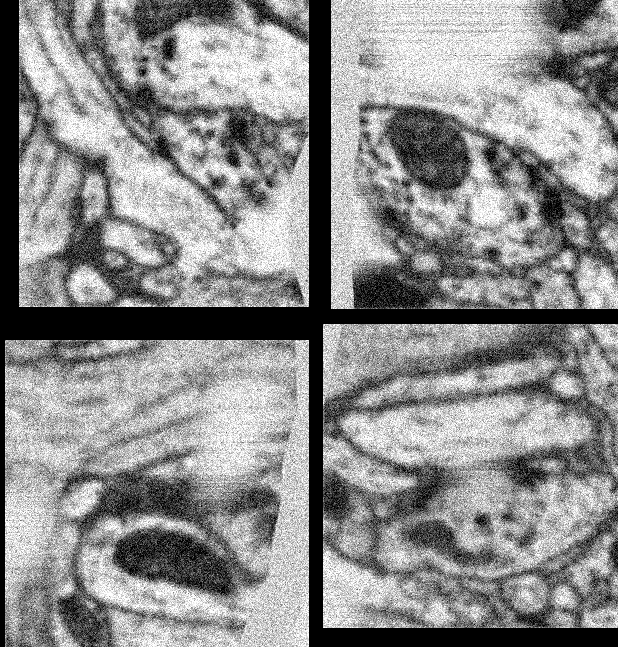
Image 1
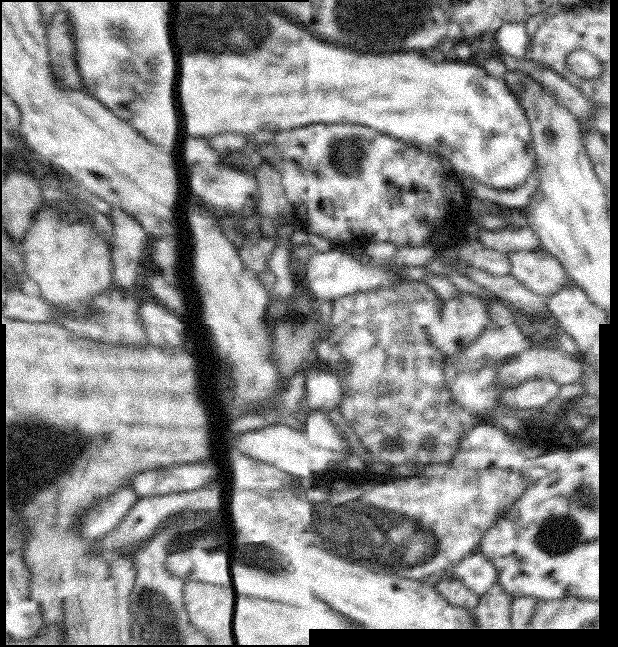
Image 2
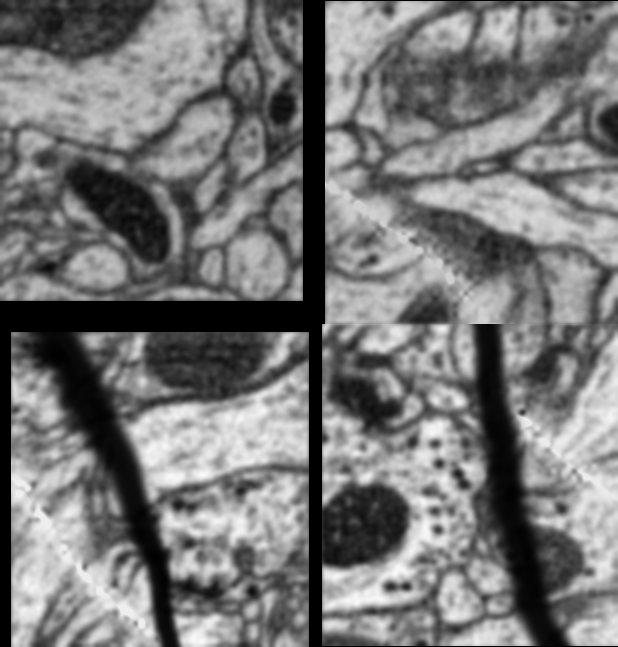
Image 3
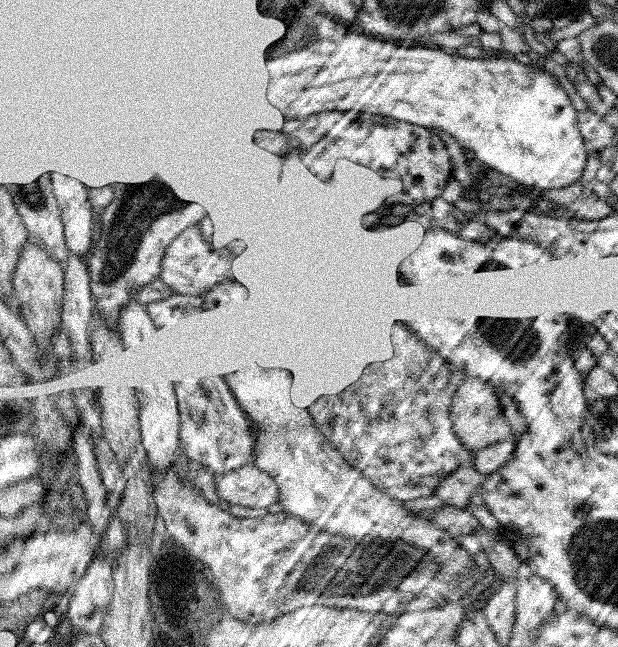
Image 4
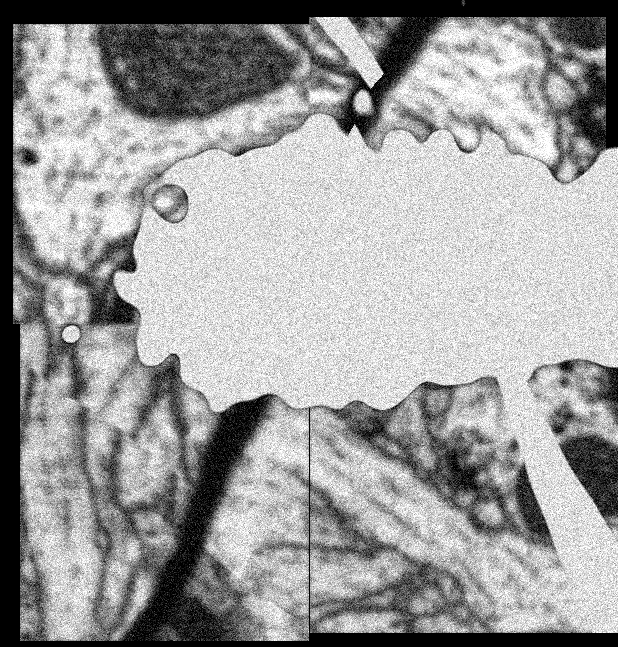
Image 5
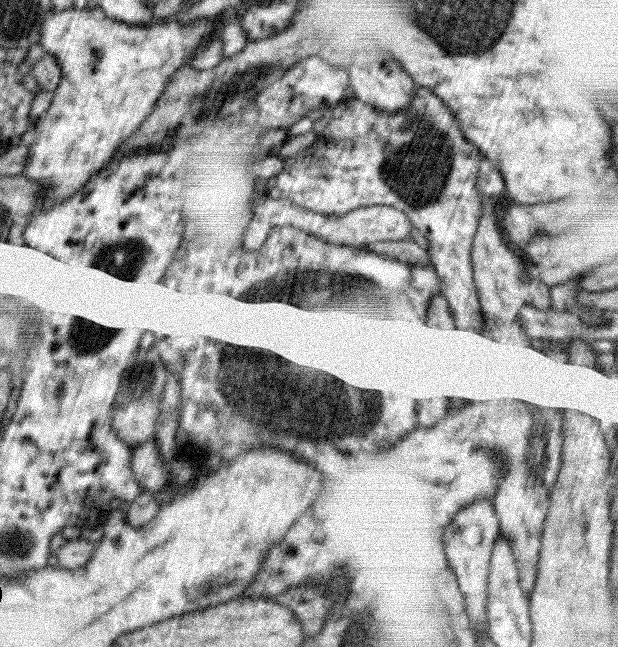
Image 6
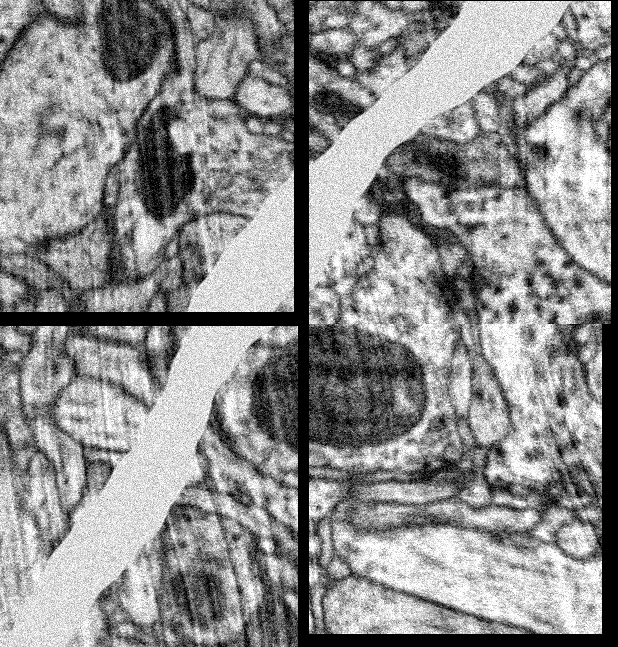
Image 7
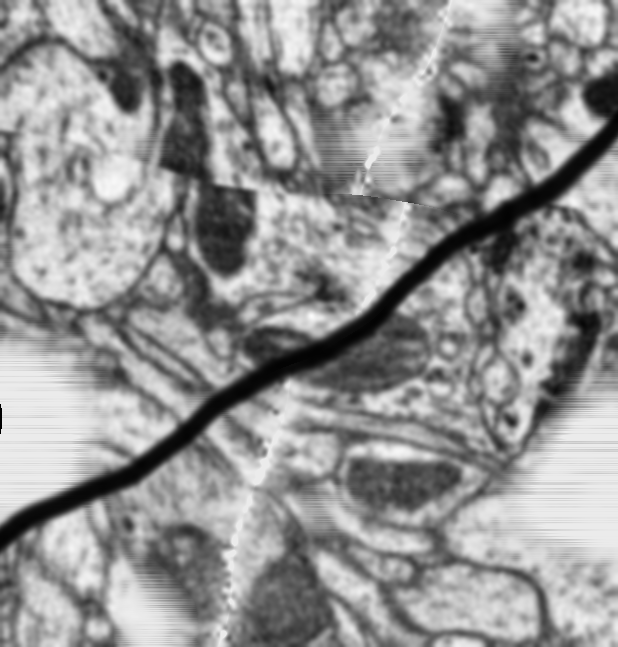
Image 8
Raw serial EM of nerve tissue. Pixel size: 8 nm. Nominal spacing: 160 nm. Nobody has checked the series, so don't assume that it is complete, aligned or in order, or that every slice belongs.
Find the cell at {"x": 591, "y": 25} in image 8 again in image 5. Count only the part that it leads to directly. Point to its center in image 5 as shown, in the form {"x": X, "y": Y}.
{"x": 127, "y": 89}

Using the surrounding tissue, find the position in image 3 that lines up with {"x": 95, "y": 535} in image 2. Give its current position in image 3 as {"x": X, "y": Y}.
{"x": 558, "y": 210}

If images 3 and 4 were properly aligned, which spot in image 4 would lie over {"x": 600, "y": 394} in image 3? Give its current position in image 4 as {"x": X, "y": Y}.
{"x": 298, "y": 425}

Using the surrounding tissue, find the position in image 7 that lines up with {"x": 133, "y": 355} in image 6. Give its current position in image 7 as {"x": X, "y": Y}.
{"x": 491, "y": 359}

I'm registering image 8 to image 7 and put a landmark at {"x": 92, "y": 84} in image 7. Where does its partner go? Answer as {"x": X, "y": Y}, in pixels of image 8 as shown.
{"x": 99, "y": 101}

